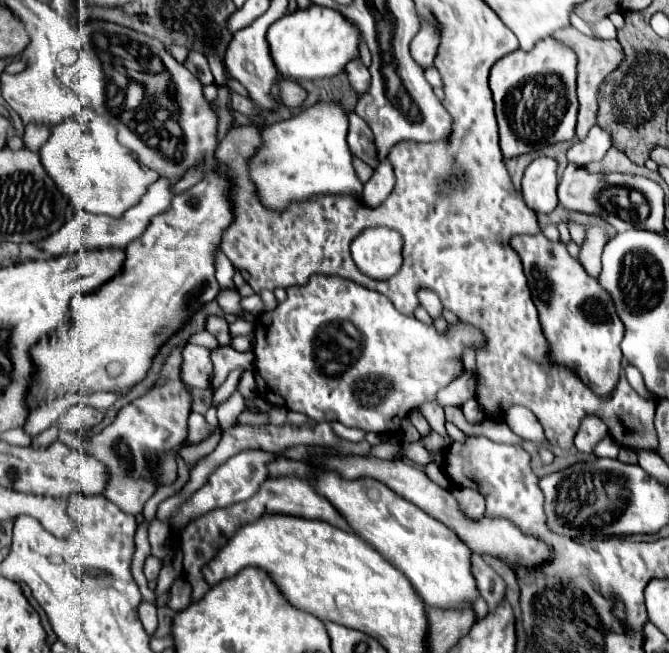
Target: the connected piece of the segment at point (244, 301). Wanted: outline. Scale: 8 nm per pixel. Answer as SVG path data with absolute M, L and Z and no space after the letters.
M257 294L247 296L247 298L241 298L241 306L243 306L247 312L253 312L253 314L263 312L263 300L261 300Z

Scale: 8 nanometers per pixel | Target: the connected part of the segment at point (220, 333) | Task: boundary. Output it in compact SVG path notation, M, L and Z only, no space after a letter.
M215 314L207 316L207 320L205 320L205 330L207 330L207 332L211 332L211 334L219 340L219 344L231 344L229 324L223 316L215 316Z

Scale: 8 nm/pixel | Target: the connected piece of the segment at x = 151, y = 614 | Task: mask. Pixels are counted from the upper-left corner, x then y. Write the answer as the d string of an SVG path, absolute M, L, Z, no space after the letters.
M141 600L141 604L137 606L137 614L139 614L139 620L143 622L147 634L151 636L157 628L157 604Z

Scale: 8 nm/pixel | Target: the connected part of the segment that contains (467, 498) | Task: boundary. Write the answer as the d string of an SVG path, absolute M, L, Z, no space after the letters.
M453 486L451 494L457 498L457 502L461 504L463 514L469 520L479 520L483 516L483 512L485 512L485 500L483 500L483 496L477 490L463 488L463 486Z

